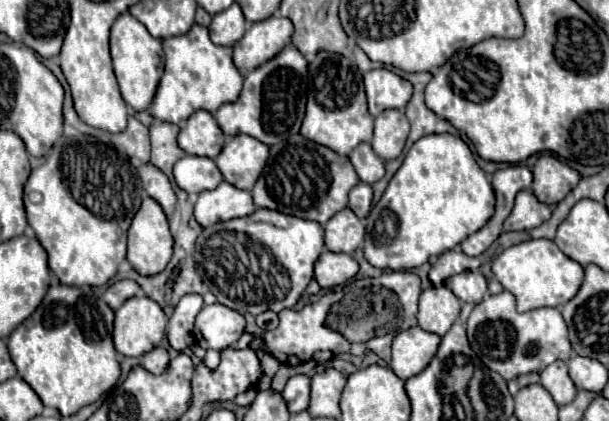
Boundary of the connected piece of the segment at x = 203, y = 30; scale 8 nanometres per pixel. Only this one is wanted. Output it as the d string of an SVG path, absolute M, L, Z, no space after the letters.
M193 25L189 33L165 39L163 51L165 71L149 109L151 117L167 123L179 123L189 119L197 109L215 113L223 103L233 103L239 99L243 77L231 61L231 47L211 43L207 27Z

